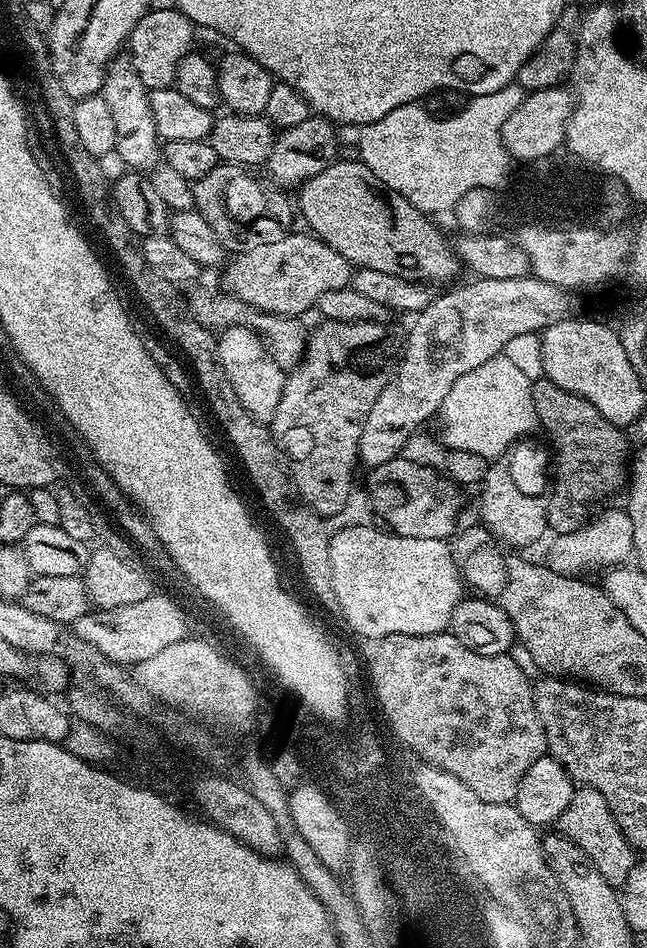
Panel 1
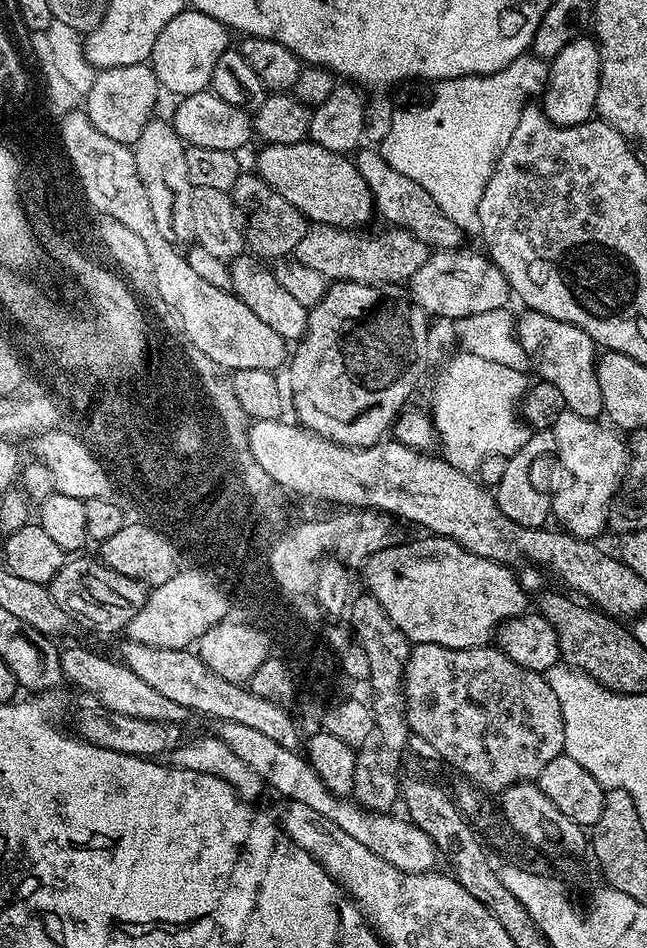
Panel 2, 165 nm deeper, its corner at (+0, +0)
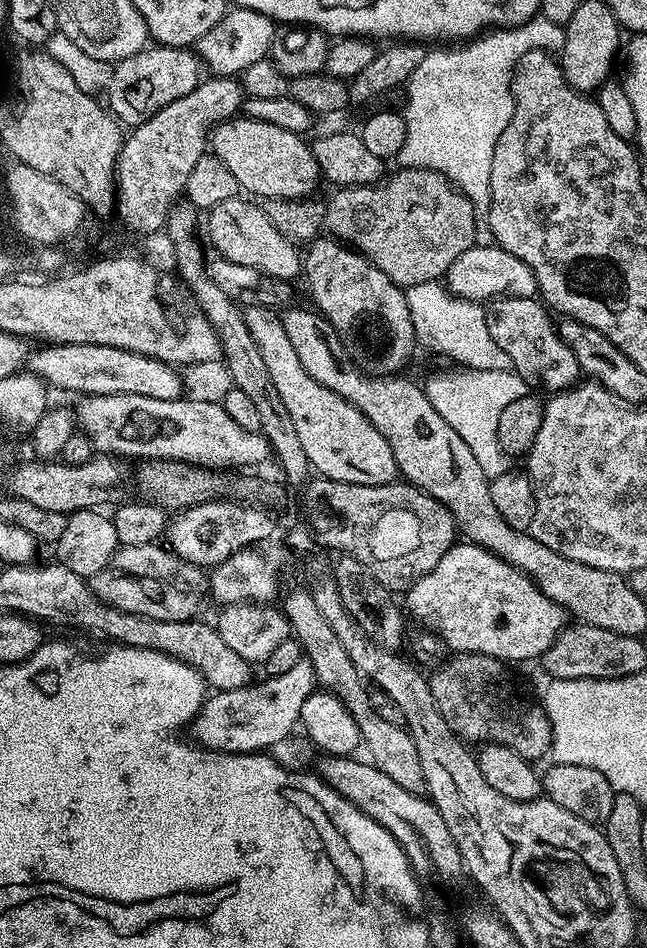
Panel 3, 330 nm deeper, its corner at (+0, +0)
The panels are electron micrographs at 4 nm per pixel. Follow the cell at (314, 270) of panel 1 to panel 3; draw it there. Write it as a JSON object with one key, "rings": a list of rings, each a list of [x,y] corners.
{"rings":[[[401,167],[400,172],[385,175],[377,184],[349,184],[335,189],[324,205],[324,228],[337,240],[361,252],[393,282],[407,290],[422,282],[439,281],[448,267],[476,244],[476,207],[445,176],[425,168]]]}

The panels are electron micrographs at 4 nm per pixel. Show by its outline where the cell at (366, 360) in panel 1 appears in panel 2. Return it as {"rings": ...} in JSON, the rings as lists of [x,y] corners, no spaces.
{"rings":[[[342,280],[333,283],[326,290],[326,294],[318,301],[308,314],[308,331],[300,337],[290,356],[290,363],[287,365],[288,384],[292,387],[292,400],[290,396],[290,408],[296,411],[295,419],[303,427],[306,427],[316,436],[326,438],[330,442],[340,444],[343,448],[369,448],[380,443],[389,435],[390,429],[395,425],[397,416],[405,411],[408,399],[412,391],[420,384],[424,376],[424,367],[428,364],[428,313],[422,311],[411,295],[400,286],[381,286],[379,284],[359,284]]]}

